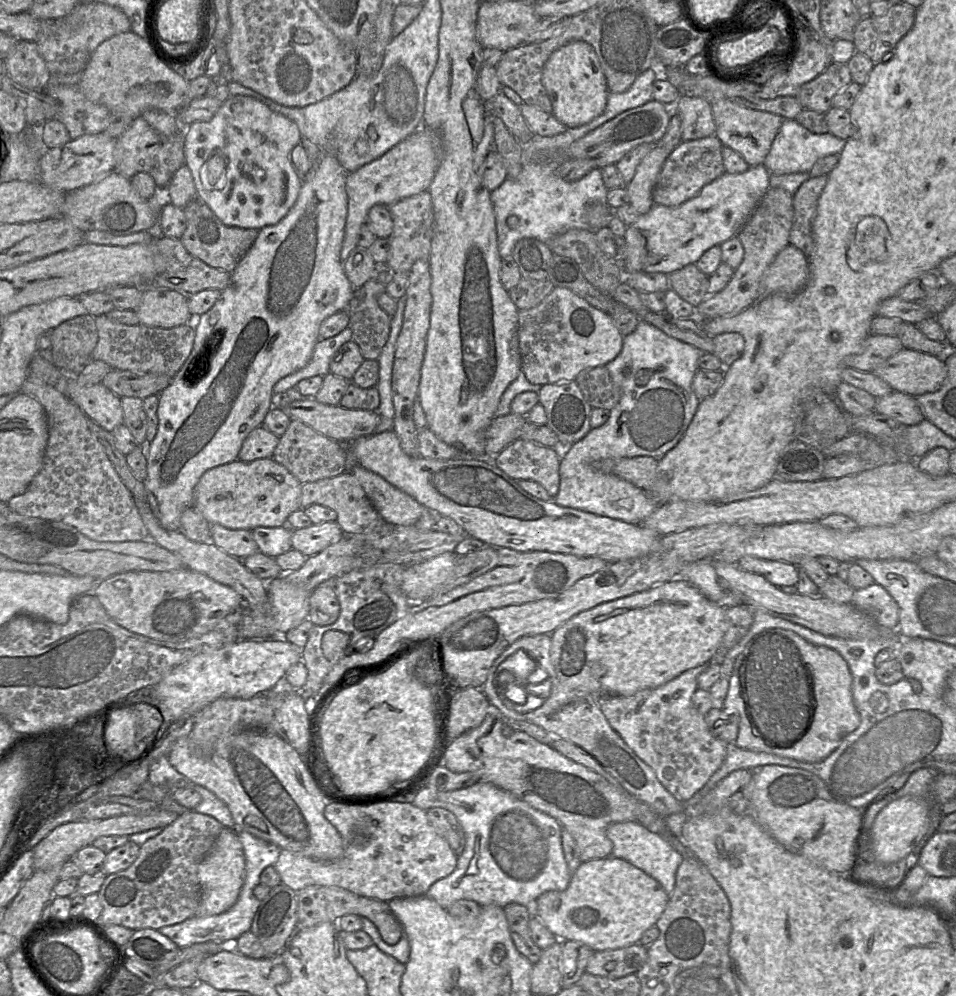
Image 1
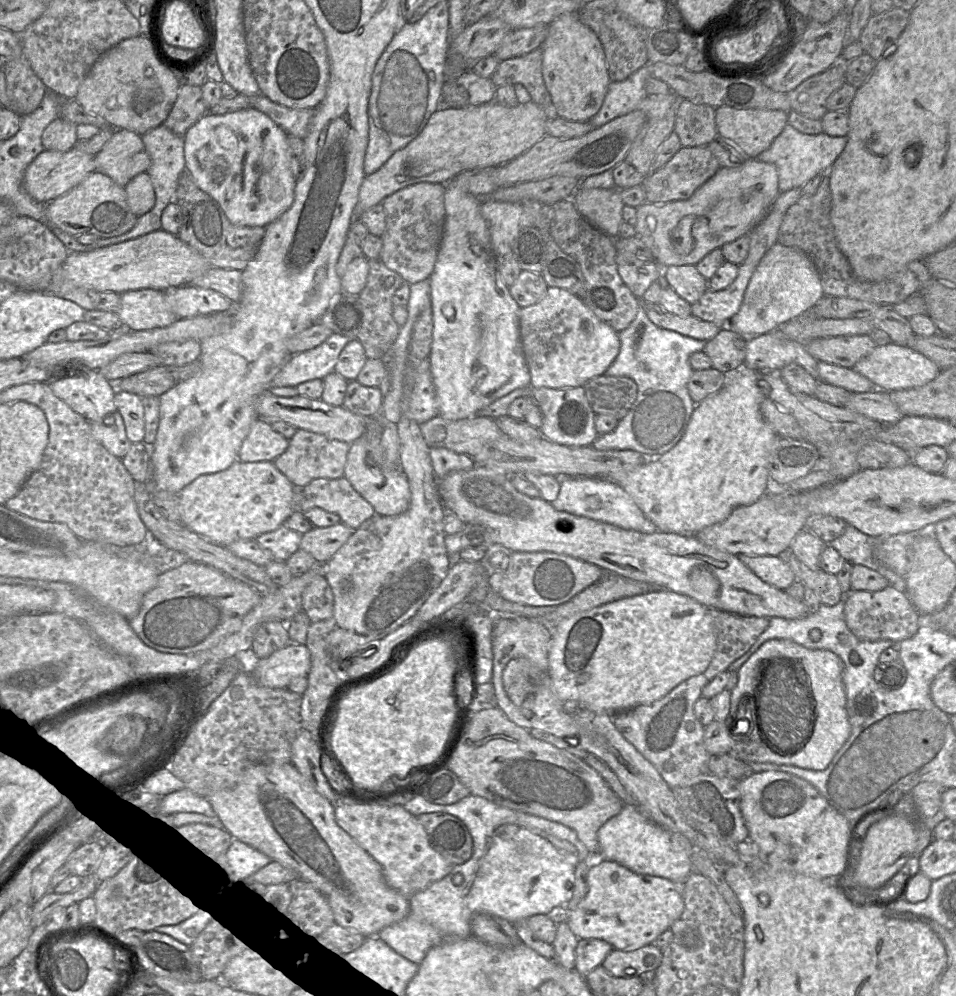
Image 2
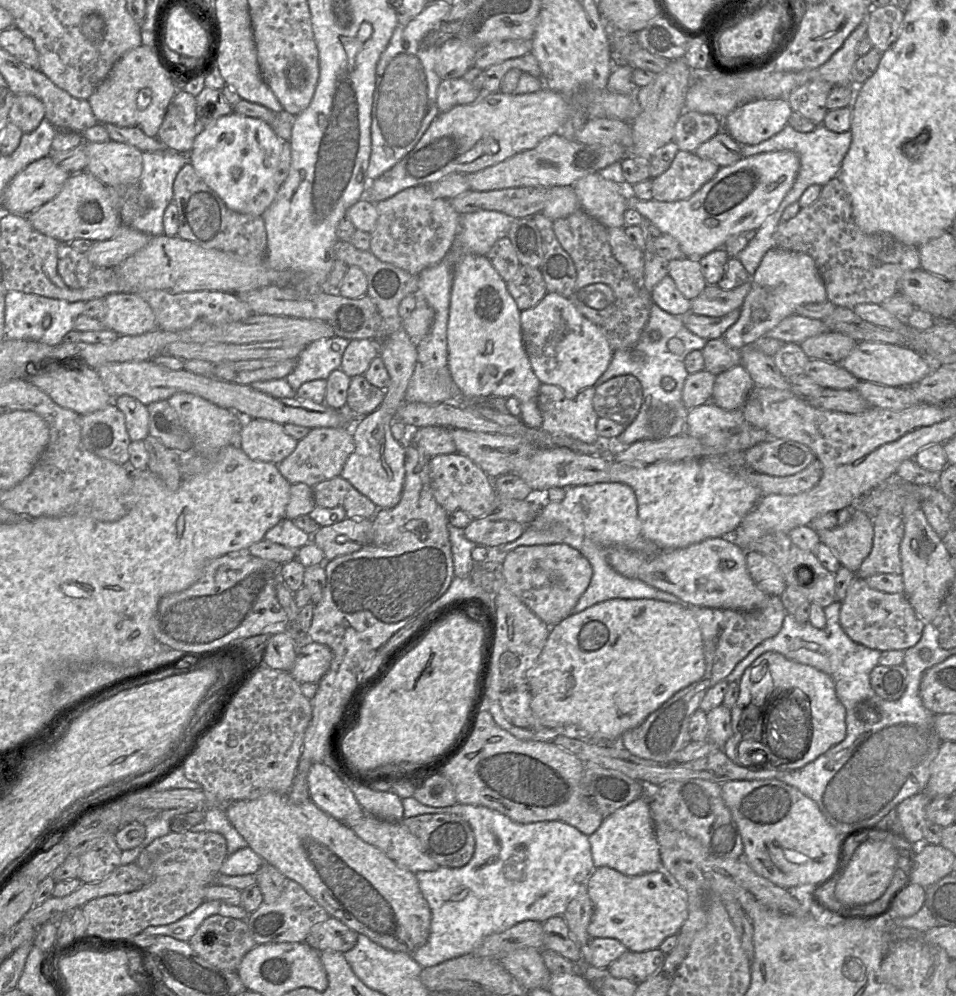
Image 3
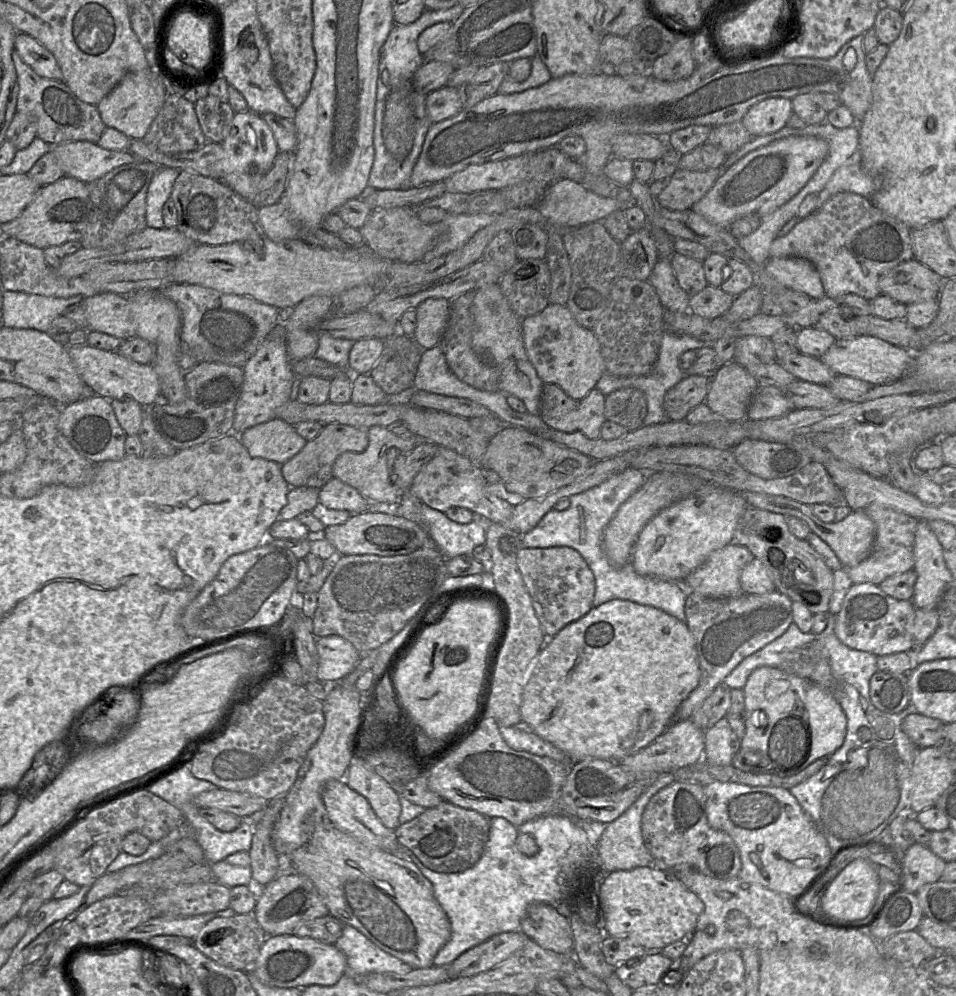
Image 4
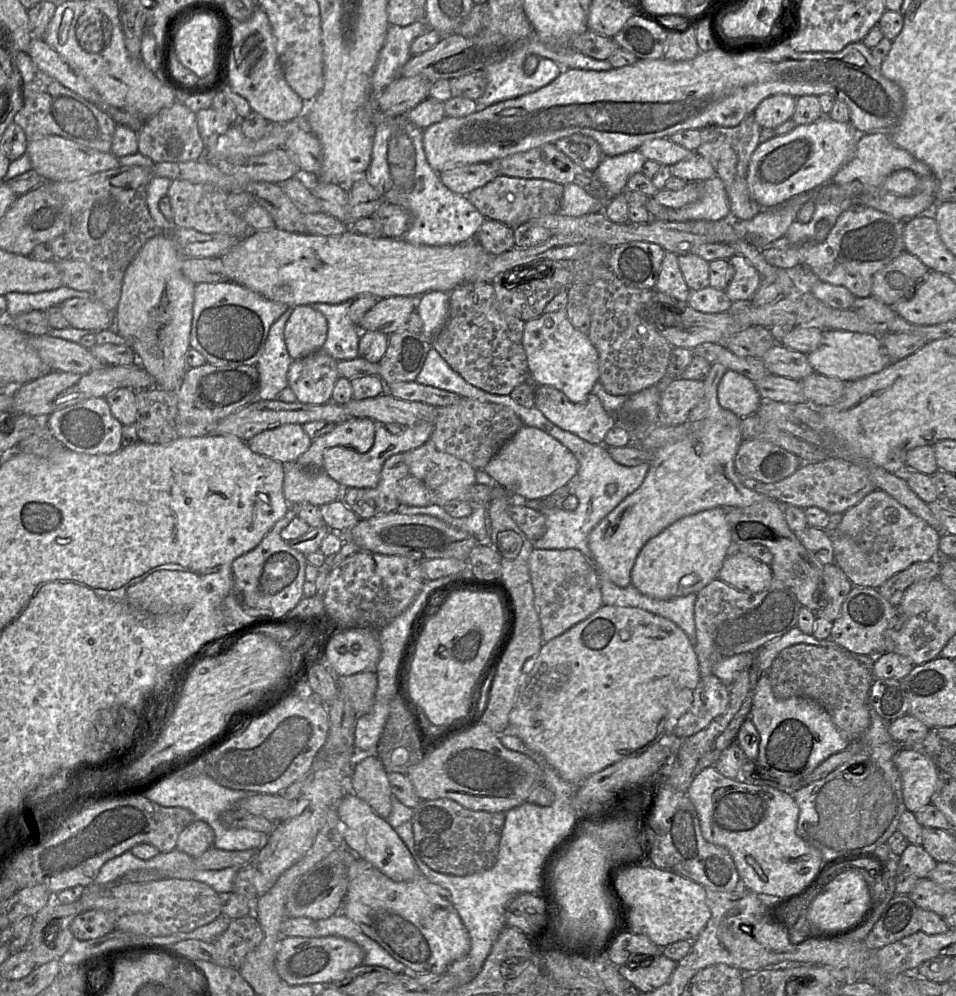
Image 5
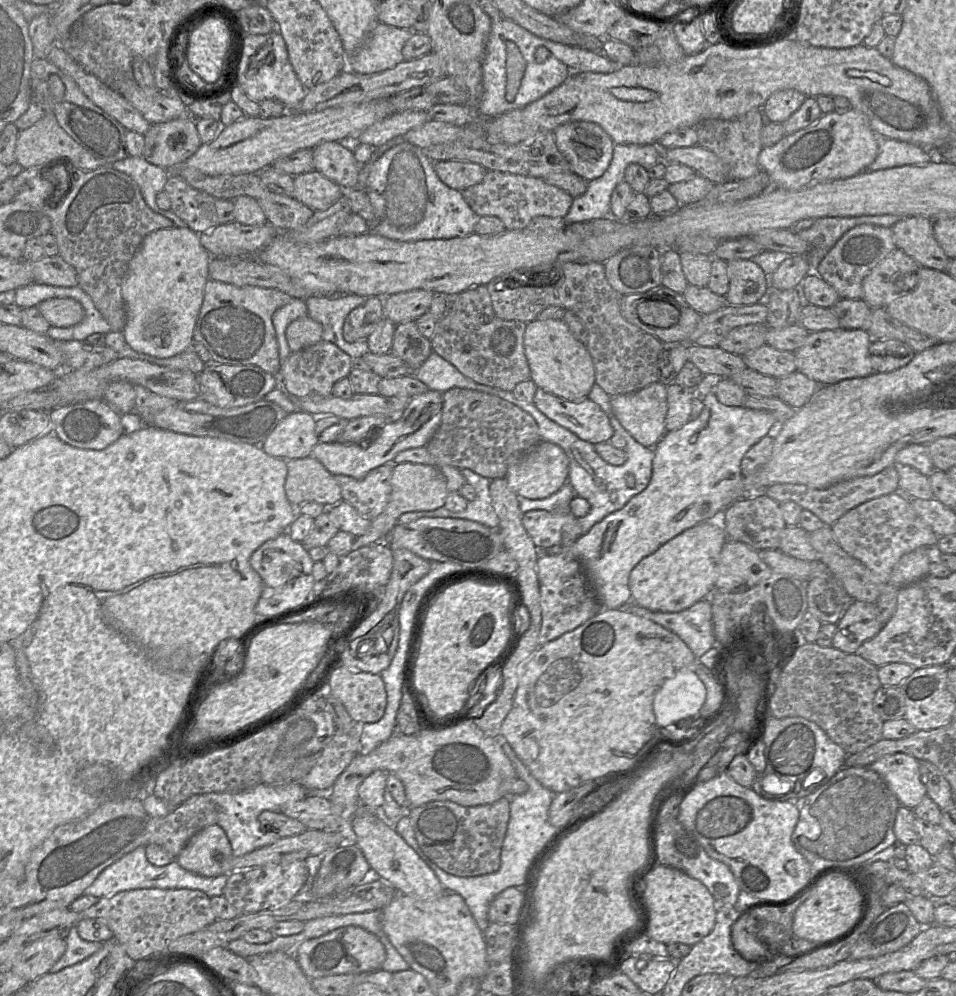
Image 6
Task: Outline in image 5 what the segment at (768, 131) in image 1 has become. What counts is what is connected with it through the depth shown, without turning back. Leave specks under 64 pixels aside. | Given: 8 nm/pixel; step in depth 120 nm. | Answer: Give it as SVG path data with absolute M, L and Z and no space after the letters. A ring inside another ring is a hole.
M787 94L769 96L757 105L752 115L762 129L775 129L792 118L796 99Z

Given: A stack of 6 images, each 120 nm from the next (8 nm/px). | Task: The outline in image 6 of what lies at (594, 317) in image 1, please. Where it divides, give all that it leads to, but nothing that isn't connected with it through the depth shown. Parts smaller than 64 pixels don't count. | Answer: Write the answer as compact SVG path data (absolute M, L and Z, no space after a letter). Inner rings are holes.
M534 320L526 324L524 333L525 356L530 368L530 379L544 391L566 399L585 399L595 384L595 369L586 345L578 341L563 320Z

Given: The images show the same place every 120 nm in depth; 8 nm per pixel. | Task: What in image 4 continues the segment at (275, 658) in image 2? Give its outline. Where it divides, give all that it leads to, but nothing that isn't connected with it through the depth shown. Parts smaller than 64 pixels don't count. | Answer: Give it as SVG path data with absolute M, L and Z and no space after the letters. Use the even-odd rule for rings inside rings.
M330 635L316 640L319 656L317 679L322 683L337 683L350 674L361 655L346 639Z

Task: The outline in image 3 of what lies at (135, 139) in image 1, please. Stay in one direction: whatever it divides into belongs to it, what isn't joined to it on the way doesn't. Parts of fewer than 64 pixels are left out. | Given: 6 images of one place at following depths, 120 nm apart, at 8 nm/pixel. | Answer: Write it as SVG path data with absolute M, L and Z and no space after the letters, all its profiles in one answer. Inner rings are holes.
M83 140L88 158L86 171L107 187L139 182L142 173L142 152L134 146L109 140L103 143Z

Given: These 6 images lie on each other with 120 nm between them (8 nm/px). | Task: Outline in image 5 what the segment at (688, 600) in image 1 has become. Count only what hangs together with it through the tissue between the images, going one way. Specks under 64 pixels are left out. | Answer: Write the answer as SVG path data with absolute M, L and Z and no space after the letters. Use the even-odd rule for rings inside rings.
M603 605L585 620L543 644L539 653L524 670L515 704L509 714L511 735L518 736L528 748L543 755L563 780L571 784L580 784L592 774L624 758L639 756L657 744L667 734L668 701L683 688L694 691L701 677L694 645L673 621L640 608Z

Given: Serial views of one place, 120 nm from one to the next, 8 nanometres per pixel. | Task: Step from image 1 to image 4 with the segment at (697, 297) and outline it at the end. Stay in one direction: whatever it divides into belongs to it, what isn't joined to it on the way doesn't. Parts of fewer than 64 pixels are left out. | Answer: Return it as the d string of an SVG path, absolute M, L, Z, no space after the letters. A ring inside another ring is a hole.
M674 252L670 262L680 287L691 297L708 286L703 261Z

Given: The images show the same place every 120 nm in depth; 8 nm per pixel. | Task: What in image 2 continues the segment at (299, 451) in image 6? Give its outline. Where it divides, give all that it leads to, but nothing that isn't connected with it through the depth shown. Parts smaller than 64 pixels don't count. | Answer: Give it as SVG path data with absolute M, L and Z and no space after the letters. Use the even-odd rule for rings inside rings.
M257 419L253 422L239 451L238 460L242 462L273 462L284 453L289 440L274 431L270 422Z

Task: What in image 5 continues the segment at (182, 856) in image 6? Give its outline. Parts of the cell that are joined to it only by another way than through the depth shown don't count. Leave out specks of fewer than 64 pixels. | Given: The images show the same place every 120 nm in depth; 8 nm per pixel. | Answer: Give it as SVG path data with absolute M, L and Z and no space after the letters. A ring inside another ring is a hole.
M195 820L180 833L176 849L197 858L213 847L214 838L213 829L206 822Z

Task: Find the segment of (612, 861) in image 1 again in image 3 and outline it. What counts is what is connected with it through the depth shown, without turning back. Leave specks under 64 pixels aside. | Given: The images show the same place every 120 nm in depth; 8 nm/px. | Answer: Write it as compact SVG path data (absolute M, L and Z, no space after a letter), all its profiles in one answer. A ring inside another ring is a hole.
M607 866L598 867L588 881L593 916L588 926L591 938L614 938L629 951L659 948L668 936L677 934L688 917L688 895L664 869L628 876Z

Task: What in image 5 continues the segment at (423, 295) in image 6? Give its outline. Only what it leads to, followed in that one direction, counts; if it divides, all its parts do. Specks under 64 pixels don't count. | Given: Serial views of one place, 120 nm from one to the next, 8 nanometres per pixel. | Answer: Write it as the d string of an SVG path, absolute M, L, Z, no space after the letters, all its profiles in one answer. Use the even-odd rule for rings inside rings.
M394 296L379 299L361 319L357 328L378 331L388 336L406 327L410 315L416 311L419 297Z

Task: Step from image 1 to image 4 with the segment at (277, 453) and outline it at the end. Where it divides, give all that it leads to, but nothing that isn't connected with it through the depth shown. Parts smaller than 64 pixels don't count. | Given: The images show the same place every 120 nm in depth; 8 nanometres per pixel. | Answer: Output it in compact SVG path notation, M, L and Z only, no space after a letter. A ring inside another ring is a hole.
M343 424L324 425L316 438L307 441L302 450L281 465L281 472L290 487L309 486L320 489L333 478L333 465L344 452L361 453L368 446L367 429Z

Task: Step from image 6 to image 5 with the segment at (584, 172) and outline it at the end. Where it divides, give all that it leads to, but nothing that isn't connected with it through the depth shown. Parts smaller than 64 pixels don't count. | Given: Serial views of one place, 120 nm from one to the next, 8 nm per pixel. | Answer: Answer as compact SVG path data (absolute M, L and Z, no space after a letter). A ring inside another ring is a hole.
M583 134L560 138L554 144L575 164L590 171L595 171L604 157L597 141Z

